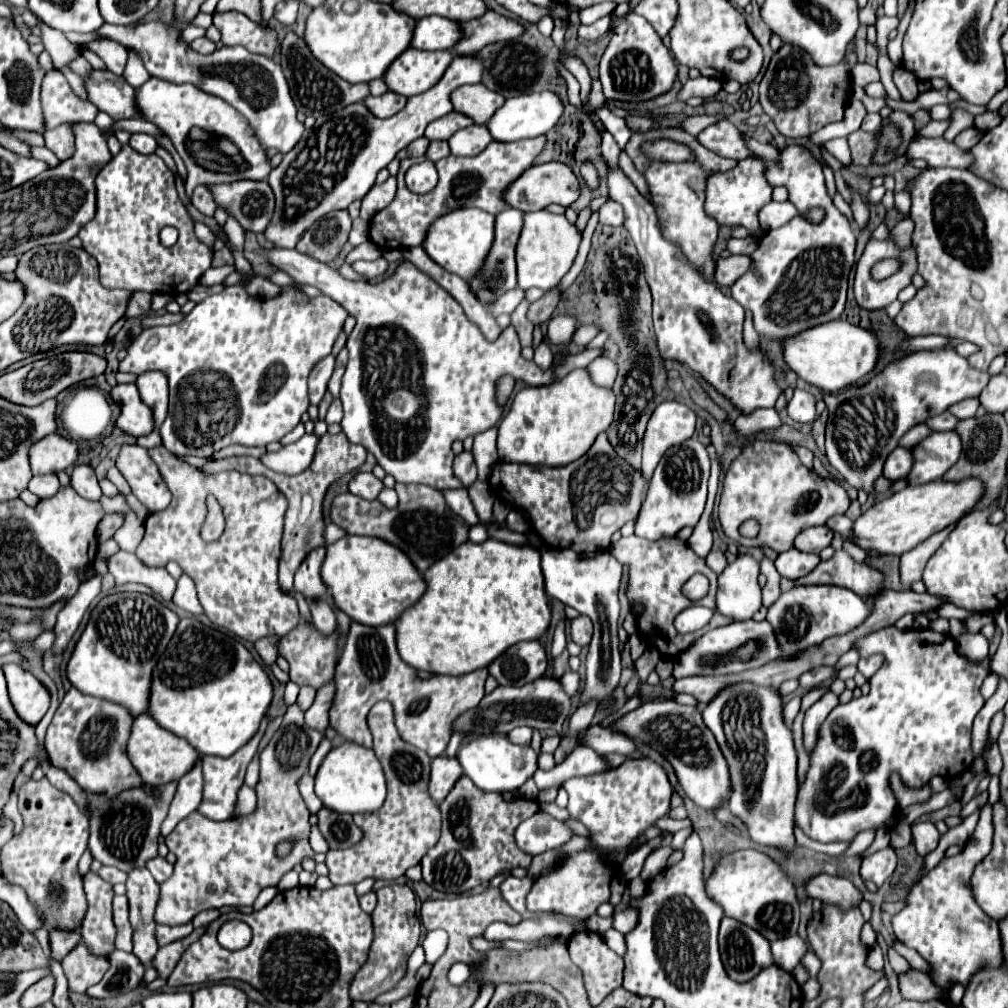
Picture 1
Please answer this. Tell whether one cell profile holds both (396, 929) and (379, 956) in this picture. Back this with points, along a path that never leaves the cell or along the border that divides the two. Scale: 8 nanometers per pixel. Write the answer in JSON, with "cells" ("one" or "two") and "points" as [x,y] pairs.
{"cells":"one","points":[[386,943]]}

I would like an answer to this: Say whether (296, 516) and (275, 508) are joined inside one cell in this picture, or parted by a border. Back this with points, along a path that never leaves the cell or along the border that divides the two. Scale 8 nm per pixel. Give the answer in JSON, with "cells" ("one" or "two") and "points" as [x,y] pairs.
{"cells":"two","points":[[236,471],[243,474],[261,475],[270,478],[279,487],[279,490],[282,491],[284,497],[287,497],[288,508],[284,517],[281,557]]}

